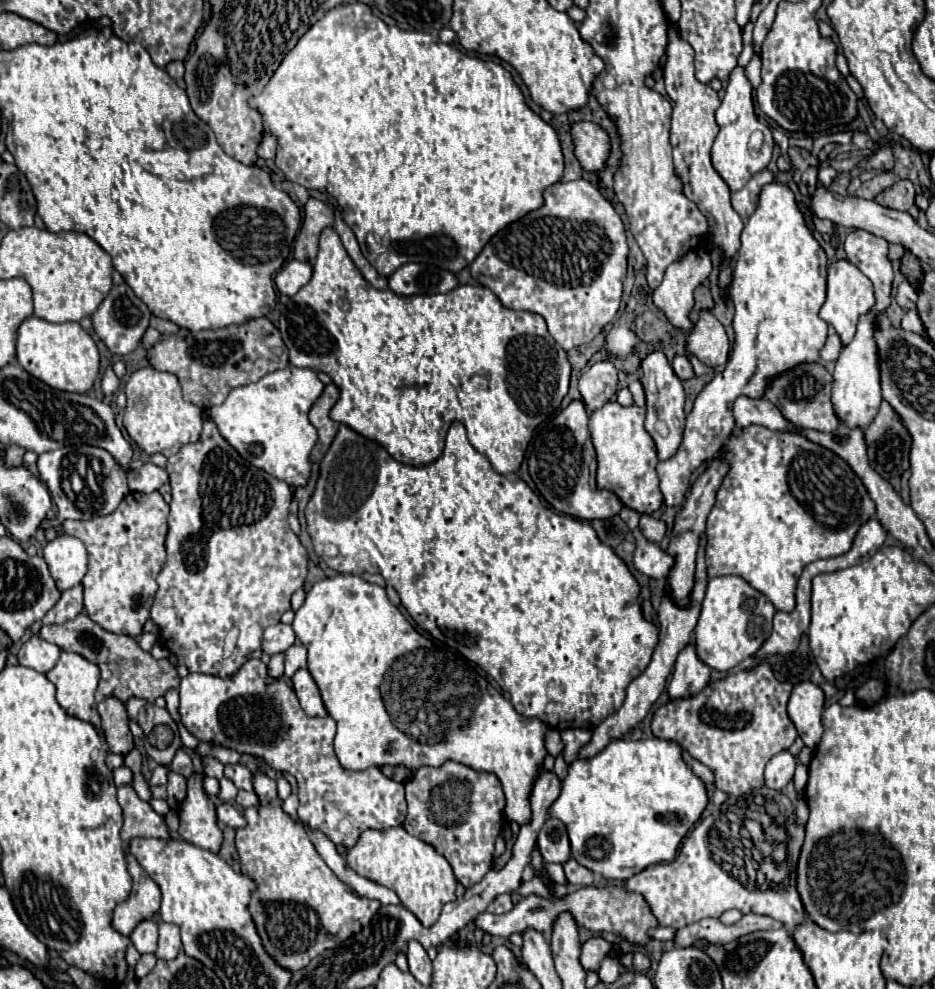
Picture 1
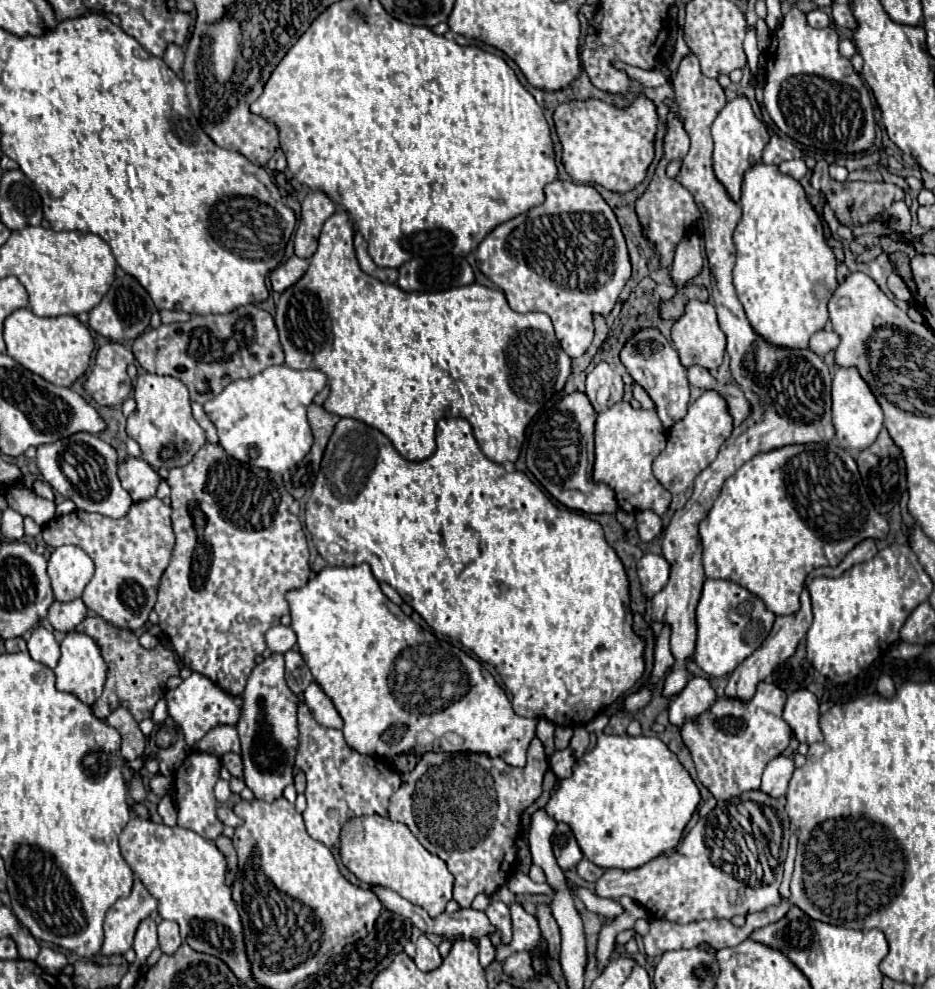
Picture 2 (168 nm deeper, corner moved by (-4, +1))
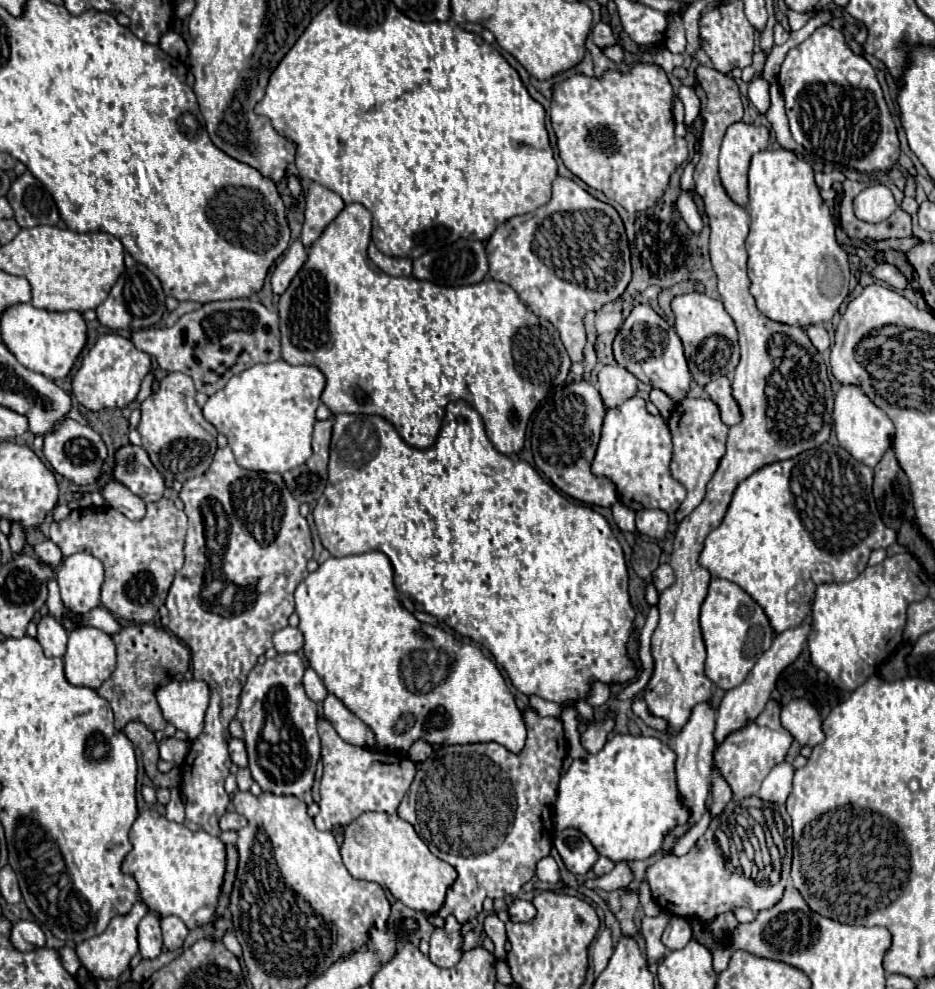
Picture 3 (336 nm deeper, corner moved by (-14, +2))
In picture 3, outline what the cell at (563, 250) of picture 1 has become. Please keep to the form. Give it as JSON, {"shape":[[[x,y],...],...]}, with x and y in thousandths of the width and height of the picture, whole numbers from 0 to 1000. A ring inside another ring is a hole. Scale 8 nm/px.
{"shape":[[[596,178],[591,184],[591,200],[583,208],[564,218],[551,218],[532,229],[532,233],[521,243],[521,263],[523,279],[527,283],[544,287],[570,317],[587,324],[598,334],[613,366],[624,364],[624,352],[628,346],[624,330],[626,317],[660,303],[671,293],[677,277],[673,245],[660,212],[632,198],[617,184],[602,178]]]}

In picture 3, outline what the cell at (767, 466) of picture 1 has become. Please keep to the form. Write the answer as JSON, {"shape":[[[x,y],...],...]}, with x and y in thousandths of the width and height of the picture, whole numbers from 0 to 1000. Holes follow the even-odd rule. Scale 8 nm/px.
{"shape":[[[882,447],[876,453],[867,453],[863,457],[857,457],[855,461],[850,461],[846,465],[835,465],[835,467],[829,467],[829,469],[820,469],[820,471],[812,473],[810,477],[805,477],[801,483],[790,487],[790,491],[784,499],[784,506],[778,514],[775,524],[771,526],[771,530],[765,536],[760,536],[760,540],[754,546],[754,554],[748,562],[748,570],[752,574],[756,574],[763,584],[775,584],[780,588],[786,588],[799,601],[803,601],[805,607],[812,609],[812,613],[822,623],[825,633],[829,635],[829,641],[833,641],[842,635],[850,635],[850,633],[855,633],[857,629],[863,627],[863,623],[867,619],[867,611],[870,611],[870,601],[872,601],[872,595],[876,590],[880,590],[880,588],[910,588],[914,582],[919,582],[925,576],[929,560],[934,556],[949,554],[959,546],[959,538],[955,534],[949,534],[944,530],[942,522],[940,522],[940,516],[936,512],[936,504],[932,499],[932,489],[934,489],[934,475],[927,473],[925,469],[919,469],[919,465],[914,465],[904,453],[899,453],[897,449],[891,449],[891,447]]]}

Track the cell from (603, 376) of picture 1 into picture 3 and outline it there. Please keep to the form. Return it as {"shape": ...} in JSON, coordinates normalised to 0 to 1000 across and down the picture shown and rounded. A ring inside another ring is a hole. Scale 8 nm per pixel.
{"shape":[[[658,368],[658,370],[645,370],[641,376],[639,394],[647,406],[649,413],[658,413],[664,406],[673,404],[681,396],[681,382],[671,376],[671,372]]]}

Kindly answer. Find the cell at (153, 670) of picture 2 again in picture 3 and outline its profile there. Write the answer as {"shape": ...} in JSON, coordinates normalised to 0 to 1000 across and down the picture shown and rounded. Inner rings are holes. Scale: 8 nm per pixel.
{"shape":[[[164,631],[134,633],[119,645],[125,653],[125,675],[104,698],[104,702],[119,712],[123,722],[123,736],[132,738],[136,730],[149,728],[164,740],[174,738],[179,730],[174,728],[174,720],[170,720],[166,696],[174,696],[174,692],[181,692],[187,688],[187,684],[202,677],[202,655],[196,653],[189,643],[181,641],[179,637],[168,637]]]}

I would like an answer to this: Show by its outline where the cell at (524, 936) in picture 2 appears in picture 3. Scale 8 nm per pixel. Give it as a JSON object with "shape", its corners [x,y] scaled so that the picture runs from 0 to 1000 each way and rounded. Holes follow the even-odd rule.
{"shape":[[[551,910],[544,916],[544,924],[553,932],[568,932],[572,928],[572,916],[568,912],[564,912],[564,910]]]}

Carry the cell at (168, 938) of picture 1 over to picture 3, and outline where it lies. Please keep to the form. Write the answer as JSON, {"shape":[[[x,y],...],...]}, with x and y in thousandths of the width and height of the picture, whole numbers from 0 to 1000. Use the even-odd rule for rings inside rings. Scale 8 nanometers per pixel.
{"shape":[[[179,926],[172,928],[172,940],[174,940],[174,954],[181,961],[189,961],[196,957],[196,950],[200,948],[202,940],[196,934],[196,930],[191,930],[189,926]]]}

